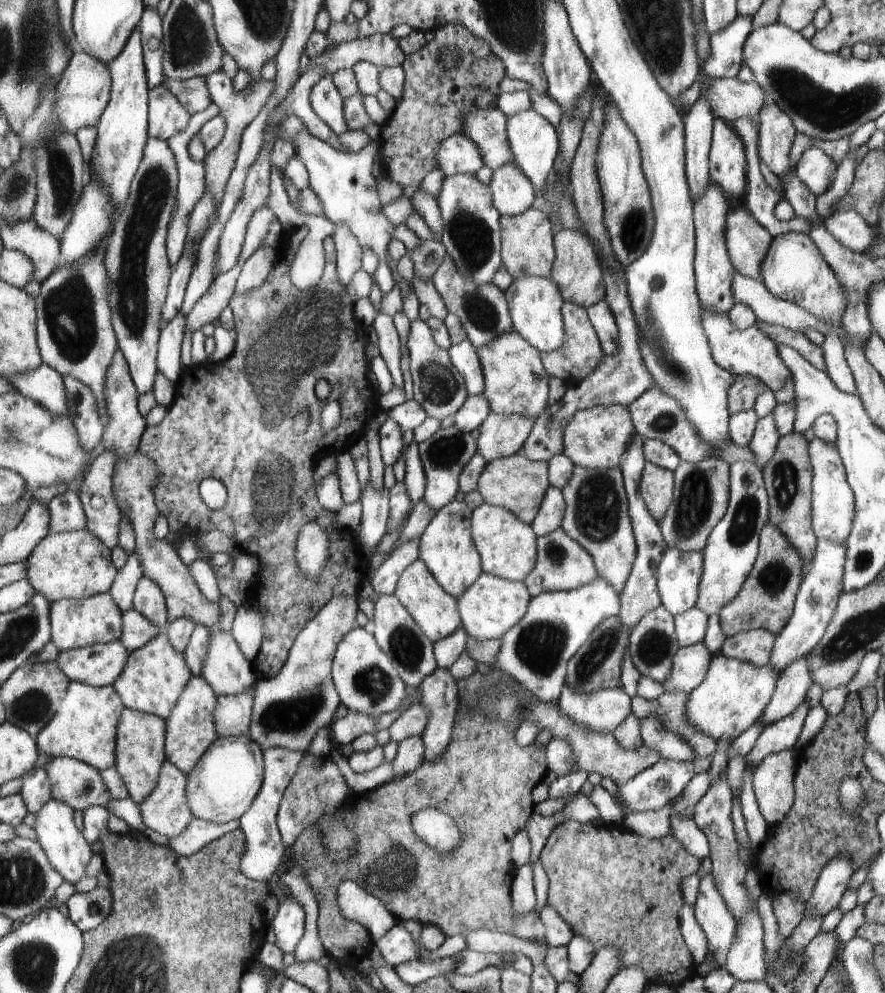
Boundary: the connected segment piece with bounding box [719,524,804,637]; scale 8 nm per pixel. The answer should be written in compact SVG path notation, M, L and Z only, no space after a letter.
M772 525L762 529L759 551L752 570L745 578L745 584L724 608L719 610L719 621L726 637L740 631L762 629L773 635L780 634L793 613L795 596L798 592L804 566L802 559Z

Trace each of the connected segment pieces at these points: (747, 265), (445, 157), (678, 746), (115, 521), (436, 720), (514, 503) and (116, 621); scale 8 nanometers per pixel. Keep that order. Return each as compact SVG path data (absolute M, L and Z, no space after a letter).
M742 208L728 209L725 245L732 266L744 276L760 279L759 264L772 236L751 214Z
M462 133L453 134L437 144L435 164L445 177L460 173L474 175L485 166L478 147Z
M655 718L641 722L643 745L659 754L660 760L694 761L694 743L691 738L685 743L680 737L669 733Z
M105 449L101 454L98 454L91 463L88 472L85 474L79 489L75 489L85 514L87 529L90 531L90 534L93 534L110 550L117 546L119 524L122 520L121 512L115 503L112 492L115 454L114 450L108 449Z
M436 667L432 674L422 679L418 688L420 691L419 703L425 708L427 714L424 730L420 734L425 748L423 760L433 761L441 757L450 742L455 712L458 706L457 682L448 669Z
M522 452L499 458L486 463L486 468L477 482L476 491L480 493L484 503L505 508L518 520L531 525L542 502L543 494L550 486L547 468L547 462L530 460Z
M110 593L81 599L60 599L49 604L51 641L59 651L118 641L122 632L122 613Z

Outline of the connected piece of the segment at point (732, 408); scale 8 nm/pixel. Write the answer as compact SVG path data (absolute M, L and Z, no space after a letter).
M734 375L727 394L727 409L735 415L742 411L754 411L755 404L765 388L754 375Z

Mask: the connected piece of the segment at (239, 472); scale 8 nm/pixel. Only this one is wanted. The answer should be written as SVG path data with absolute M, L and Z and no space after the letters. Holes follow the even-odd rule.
M300 227L287 234L276 248L277 261L273 269L257 289L242 294L234 291L228 306L234 319L234 352L220 364L206 362L182 368L175 382L174 402L162 422L143 430L138 450L156 463L159 483L153 490L155 505L159 514L166 517L170 533L183 537L220 531L239 547L240 553L246 552L261 563L262 573L248 582L255 586L253 605L259 607L263 617L263 639L253 666L264 680L273 679L282 670L298 633L331 598L356 595L362 584L369 580L365 573L369 561L364 558L352 533L337 525L336 513L320 506L312 470L327 454L350 449L364 435L367 420L381 409L373 382L367 376L366 326L354 317L354 301L338 280L333 238L323 240L325 269L312 291L298 290L289 277L291 262L308 231L309 228ZM320 378L331 386L331 393L322 400L314 393L314 386ZM330 401L338 401L343 413L338 426L324 432L321 412ZM299 412L308 412L311 416L309 427L302 434L293 431L293 416ZM205 478L215 478L226 487L226 506L212 510L204 504L199 486ZM308 521L319 522L330 538L327 563L316 579L306 579L295 563L295 540L301 526Z

